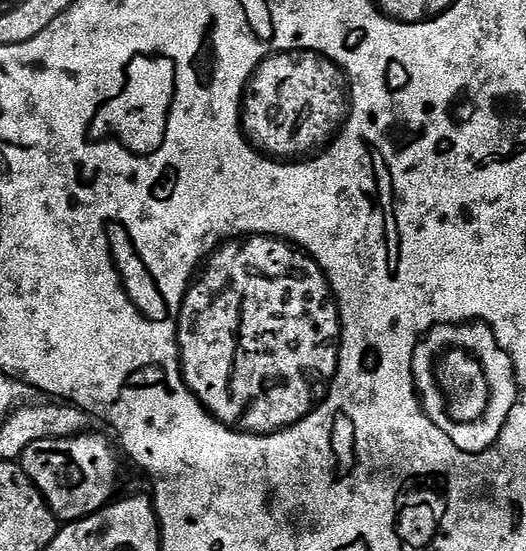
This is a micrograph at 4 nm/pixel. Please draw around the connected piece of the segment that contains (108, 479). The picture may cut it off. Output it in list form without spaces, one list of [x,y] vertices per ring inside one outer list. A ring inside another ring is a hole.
[[[80,434],[68,436],[65,440],[42,440],[33,442],[21,457],[23,468],[29,474],[29,478],[37,486],[37,490],[43,495],[43,500],[51,508],[51,513],[63,522],[74,522],[91,516],[94,512],[100,512],[112,503],[116,495],[115,483],[119,480],[119,460],[111,449],[111,444],[103,436],[91,436],[92,434]]]

